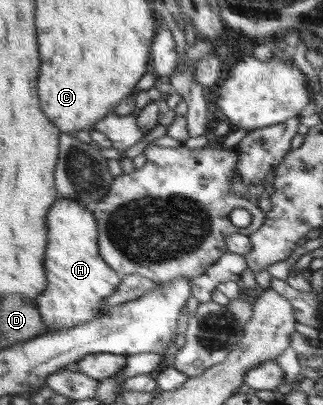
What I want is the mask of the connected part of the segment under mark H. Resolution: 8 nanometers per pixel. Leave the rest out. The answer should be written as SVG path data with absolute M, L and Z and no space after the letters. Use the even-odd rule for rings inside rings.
M56 196L54 204L48 210L46 218L46 256L44 256L44 273L46 273L46 288L37 296L36 305L40 311L45 325L49 327L49 332L66 331L100 319L104 313L101 311L101 302L114 293L118 284L120 284L120 275L100 257L98 249L98 234L96 218L93 210L90 210L84 204L72 198Z

